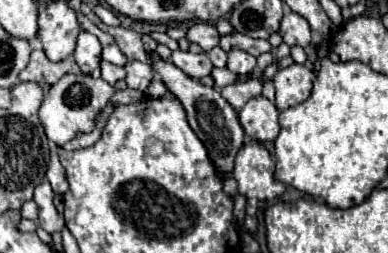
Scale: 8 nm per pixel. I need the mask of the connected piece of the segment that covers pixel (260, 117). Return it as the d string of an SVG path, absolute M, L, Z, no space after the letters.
M256 97L250 99L244 109L238 113L240 123L244 127L244 133L254 139L254 141L274 141L280 133L280 123L278 123L278 109L272 101L266 97Z

